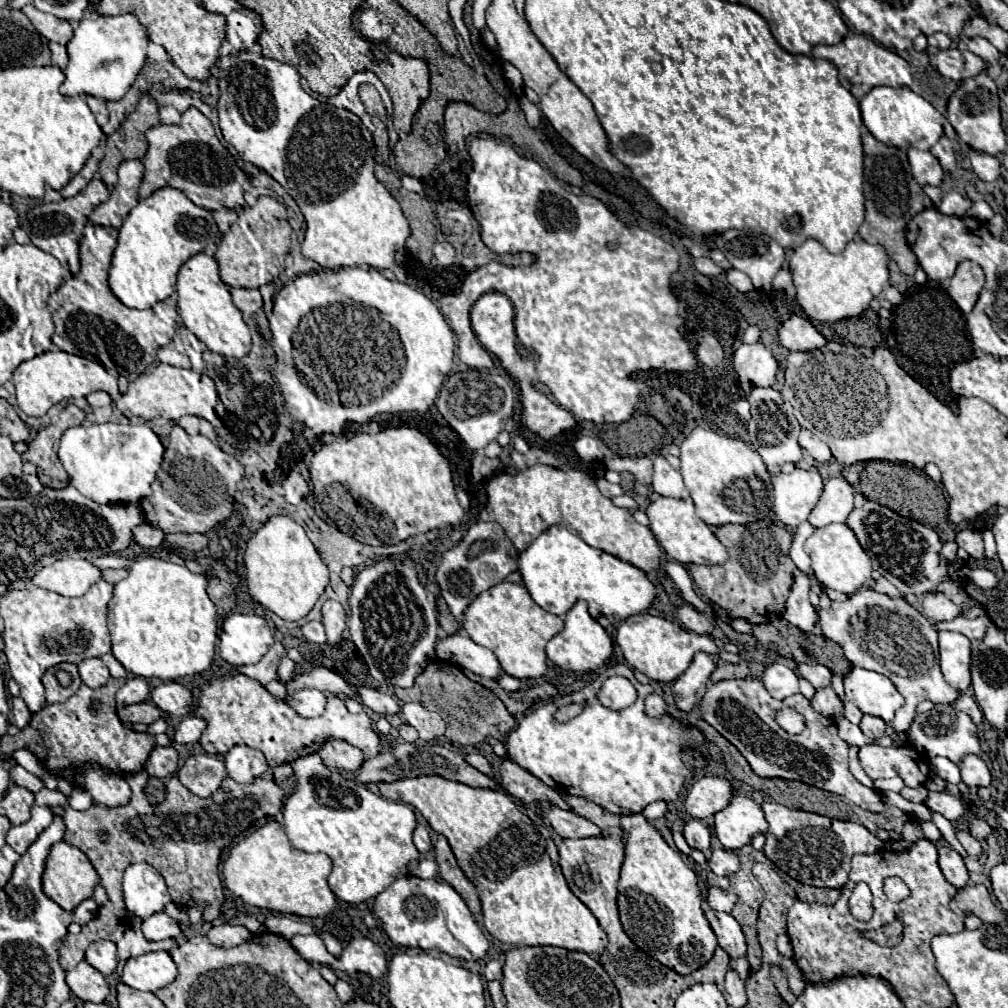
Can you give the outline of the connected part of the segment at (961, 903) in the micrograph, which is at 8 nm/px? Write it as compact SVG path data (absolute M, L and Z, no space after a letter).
M968 885L958 889L956 897L950 901L950 909L954 913L978 915L984 923L1002 923L1006 921L1006 913L994 905L988 889L984 885Z

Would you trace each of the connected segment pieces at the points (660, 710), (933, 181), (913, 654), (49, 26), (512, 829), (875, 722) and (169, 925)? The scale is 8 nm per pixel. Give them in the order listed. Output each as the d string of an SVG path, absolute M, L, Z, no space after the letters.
M652 693L652 695L648 695L648 697L646 697L646 713L648 713L650 717L664 715L664 713L666 713L666 709L668 709L668 703L666 703L660 695Z
M910 147L906 153L910 159L912 175L922 187L924 185L940 185L940 181L944 177L944 169L940 167L940 161L930 151Z
M860 589L846 601L832 601L828 609L820 609L820 629L824 637L832 639L844 649L844 655L854 667L870 669L892 679L896 689L906 699L904 707L896 711L894 717L894 741L892 747L906 745L900 735L908 729L916 715L916 707L922 701L932 703L952 703L958 693L944 681L940 673L938 649L930 645L930 637L938 637L934 623L924 617L912 603L904 597L888 597L876 593L874 589Z
M24 5L22 11L26 13L26 17L32 21L32 25L48 39L48 41L56 41L60 45L66 45L72 39L72 27L68 21L58 19L50 13L42 13L38 11L34 5Z
M422 775L422 777L416 777L416 779L400 779L400 781L394 781L394 783L380 783L380 793L386 797L386 799L394 799L394 801L402 801L402 803L408 803L412 805L414 809L418 809L424 819L428 821L428 825L436 831L436 833L442 833L454 855L456 855L456 861L460 865L460 869L464 871L464 875L468 877L470 883L474 883L476 891L478 891L478 897L480 897L480 903L482 903L482 915L484 915L484 927L488 929L488 933L502 941L502 943L508 943L508 945L552 945L552 947L564 947L568 951L584 951L592 957L598 957L606 951L606 945L608 945L608 935L604 935L604 929L600 927L598 919L592 915L592 911L570 891L570 887L566 885L566 879L562 875L561 868L558 863L552 861L550 853L548 853L548 841L536 831L534 823L530 821L528 815L524 815L516 803L502 791L502 789L482 789L482 787L470 787L470 785L464 785L464 783L456 783L456 781L448 781L444 777L438 777L438 775Z
M864 715L862 721L860 721L860 729L872 737L872 739L880 739L886 735L886 729L888 729L888 723L880 717L874 717L874 715Z
M164 911L144 919L142 931L144 931L144 937L148 941L162 941L162 939L170 939L170 937L178 937L180 935L180 927Z

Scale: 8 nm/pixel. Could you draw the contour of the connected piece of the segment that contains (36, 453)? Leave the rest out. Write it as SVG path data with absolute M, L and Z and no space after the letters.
M48 425L42 429L34 441L30 441L28 451L22 453L24 461L30 461L38 467L38 477L46 487L64 489L70 479L58 459L58 443L62 437L62 429L56 425Z

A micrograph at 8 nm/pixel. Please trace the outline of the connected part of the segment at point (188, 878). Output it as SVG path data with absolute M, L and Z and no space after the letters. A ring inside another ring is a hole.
M140 769L136 773L124 775L126 783L132 789L130 803L122 807L104 807L90 805L86 811L66 809L66 835L64 841L68 845L78 847L94 865L100 875L100 883L106 889L106 903L100 905L98 917L88 921L78 935L68 935L60 947L60 965L64 971L74 969L80 961L84 961L84 951L94 941L114 941L118 943L124 931L128 929L128 911L126 905L120 903L122 893L122 873L130 863L146 861L166 879L170 897L176 905L194 907L198 903L204 905L202 921L212 923L222 915L222 903L226 901L224 887L220 883L218 863L222 849L228 847L236 837L240 837L246 829L250 829L256 821L278 817L282 811L282 803L288 797L286 789L280 787L272 777L260 777L252 785L240 785L234 779L226 777L220 789L208 797L200 799L190 789L186 789L180 779L174 775L166 781L168 797L164 803L152 807L146 801L144 789L148 785L148 771ZM104 827L110 835L108 843L98 841L98 829Z

